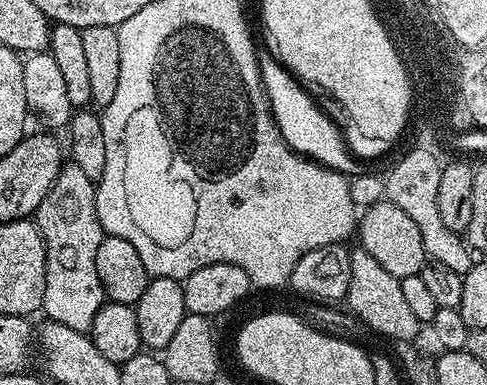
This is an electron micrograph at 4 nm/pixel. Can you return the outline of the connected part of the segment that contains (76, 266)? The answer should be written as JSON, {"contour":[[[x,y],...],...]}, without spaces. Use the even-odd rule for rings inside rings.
{"contour":[[[71,162],[65,163],[54,186],[46,194],[46,198],[42,198],[38,210],[34,213],[34,223],[42,234],[46,246],[46,294],[43,315],[46,314],[48,320],[58,322],[62,326],[70,326],[70,330],[87,333],[92,327],[94,314],[106,302],[102,282],[98,282],[96,269],[98,246],[106,235],[96,213],[96,184],[90,178],[86,178],[85,172],[79,166]]]}

